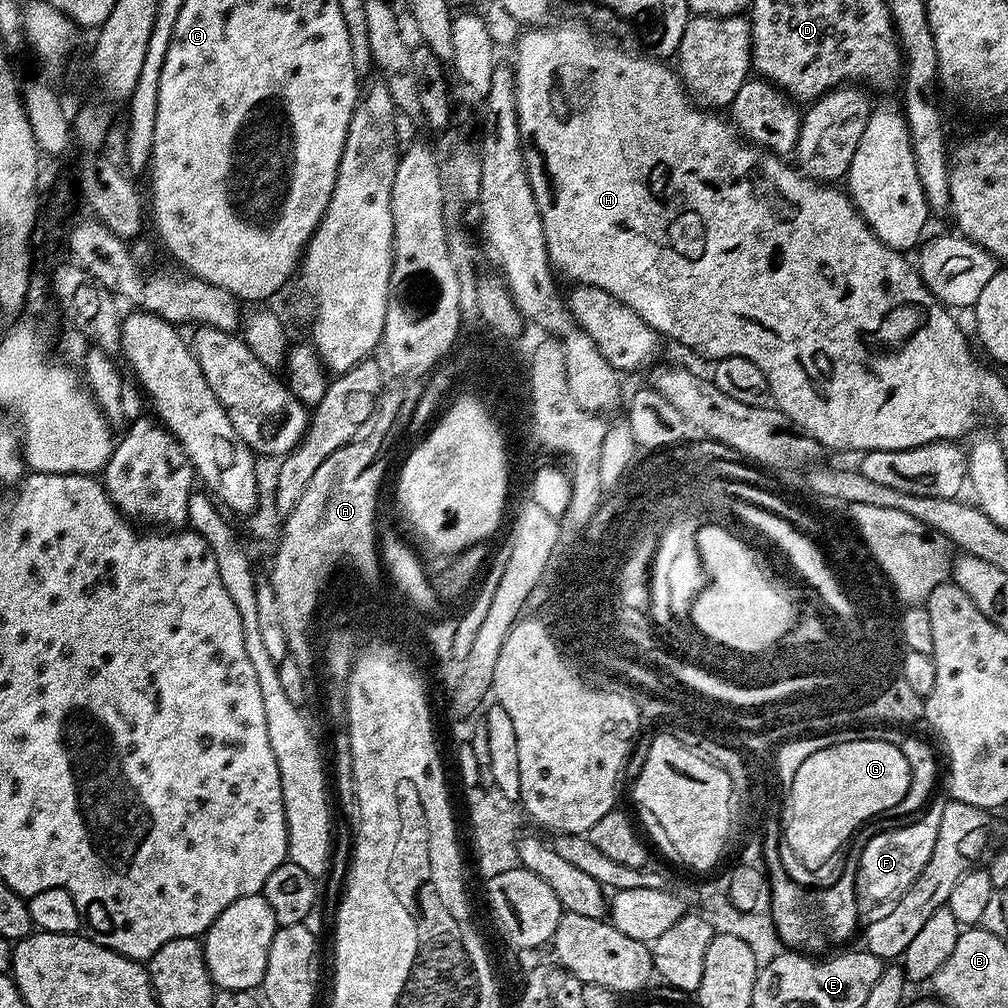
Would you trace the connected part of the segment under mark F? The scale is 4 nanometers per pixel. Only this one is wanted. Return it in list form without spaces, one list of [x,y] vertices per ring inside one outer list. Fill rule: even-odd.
[[[933,795],[927,807],[911,822],[901,823],[904,824],[901,828],[888,828],[865,842],[856,860],[854,886],[861,921],[866,924],[878,922],[886,918],[886,914],[892,913],[898,902],[902,902],[902,894],[910,890],[918,874],[922,874],[926,862],[930,862],[930,854],[934,854],[934,842],[938,842],[938,826],[942,826],[942,810],[946,810],[948,801],[947,795]]]

